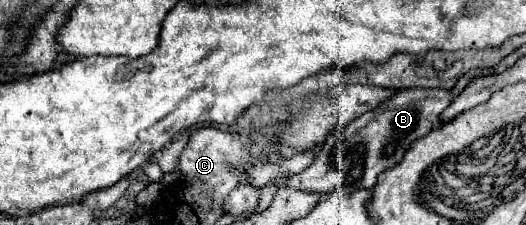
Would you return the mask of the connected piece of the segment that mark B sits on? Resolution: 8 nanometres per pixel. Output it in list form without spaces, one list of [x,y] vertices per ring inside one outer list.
[[[440,88],[396,90],[378,108],[366,112],[364,116],[356,118],[342,130],[330,134],[318,158],[314,158],[314,162],[304,172],[288,178],[288,184],[292,188],[316,194],[330,194],[334,190],[340,194],[350,194],[360,188],[372,188],[380,172],[396,166],[406,154],[406,150],[412,146],[412,142],[434,128],[438,116],[450,106],[450,102],[452,102],[450,92]]]

